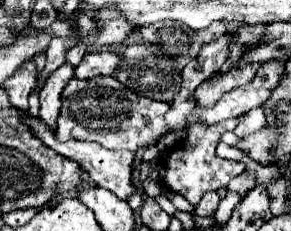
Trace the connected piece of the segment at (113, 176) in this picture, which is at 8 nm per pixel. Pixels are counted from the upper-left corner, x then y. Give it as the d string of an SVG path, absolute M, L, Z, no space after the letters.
M23 113L23 121L27 125L31 125L33 133L37 133L37 137L41 137L41 141L45 141L45 145L49 145L53 151L57 151L59 155L75 161L87 175L89 179L93 179L93 183L97 187L103 187L111 193L115 193L119 199L127 201L133 193L135 193L135 185L131 181L131 173L133 173L133 159L135 153L133 151L111 151L105 149L101 145L93 145L93 143L83 143L83 141L67 141L67 143L57 143L55 133L49 133L49 129L45 129L45 125L41 125L41 121L37 121L37 117L29 117Z

